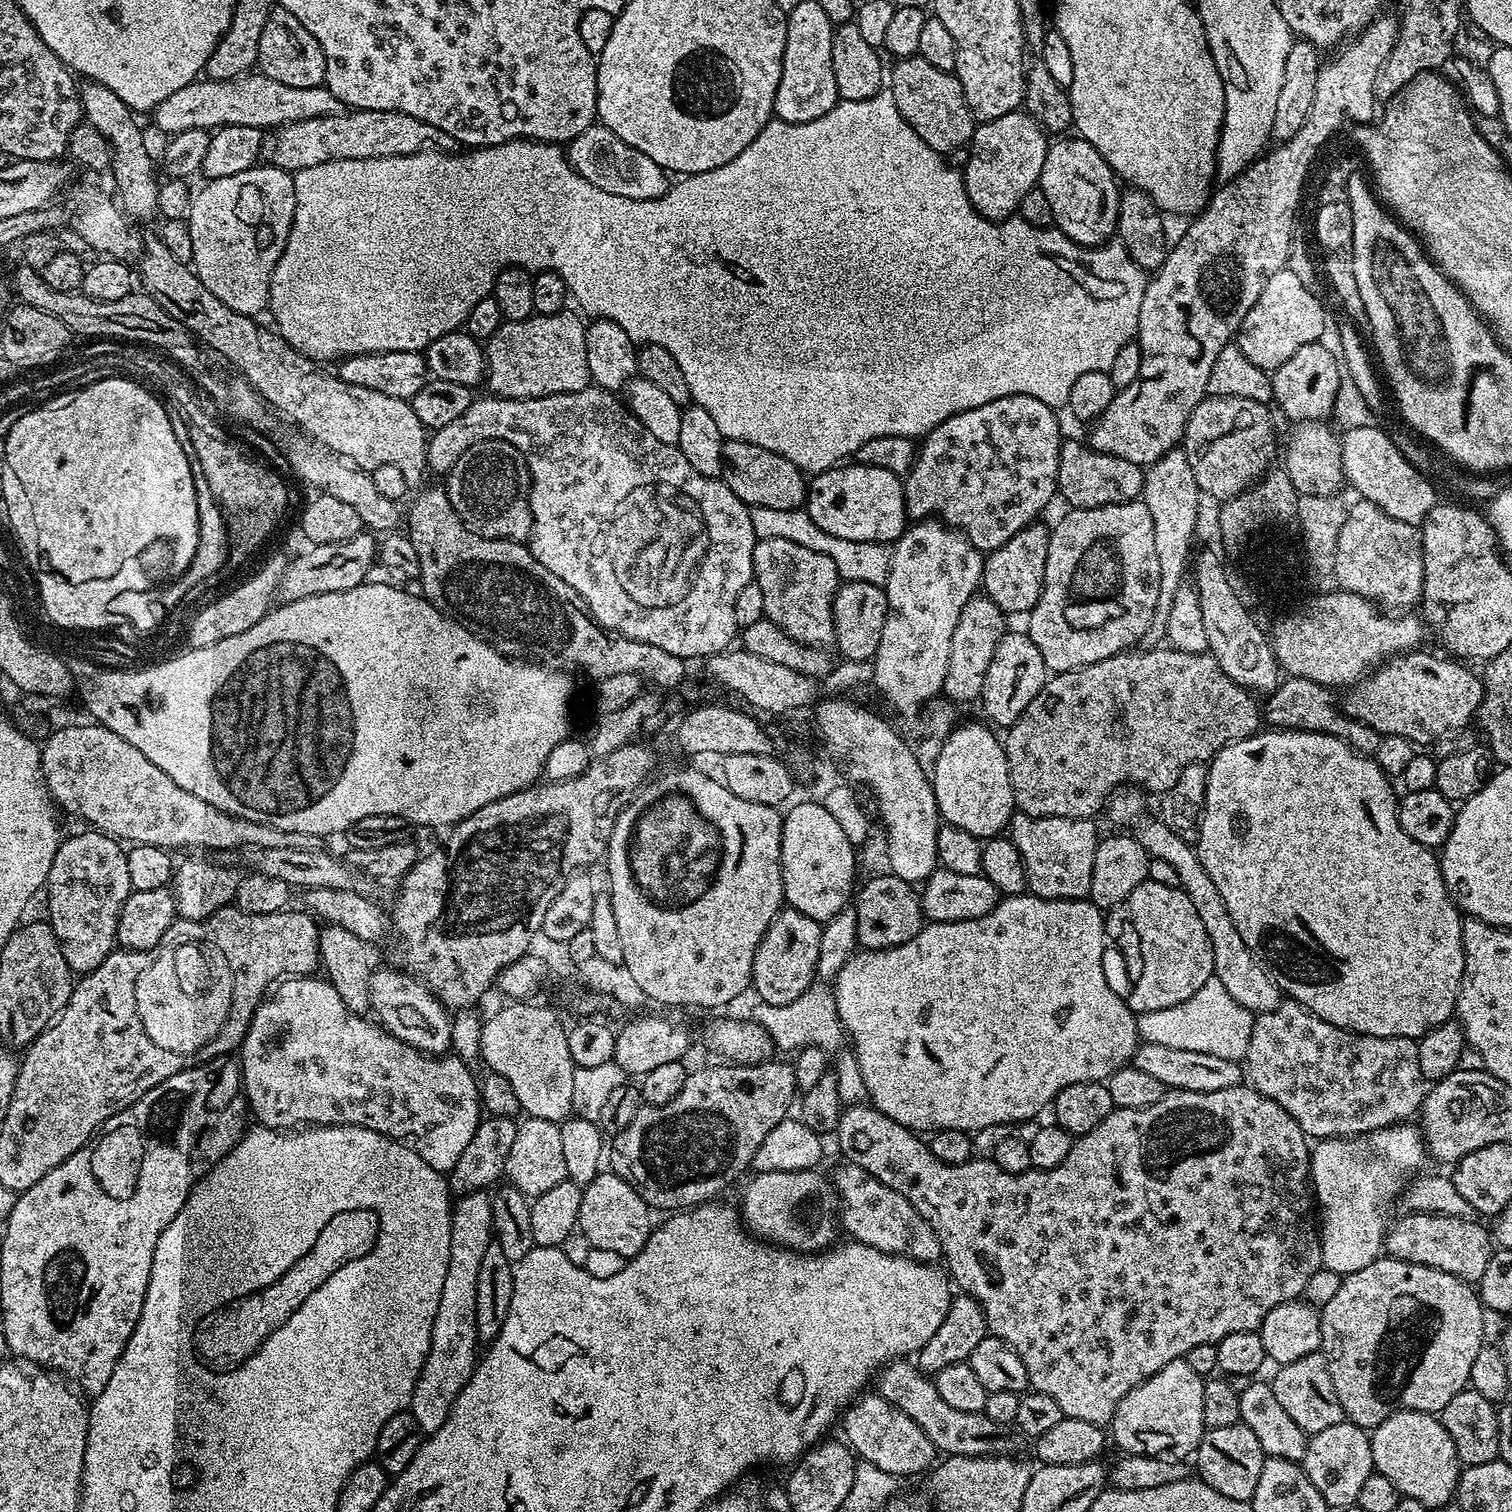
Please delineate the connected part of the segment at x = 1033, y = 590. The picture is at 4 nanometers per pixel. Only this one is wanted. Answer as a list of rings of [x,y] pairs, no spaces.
[[[1046,523],[1027,524],[1010,542],[998,546],[998,550],[984,557],[983,595],[989,596],[1006,614],[1021,612],[1027,614],[1038,602],[1046,574],[1046,554],[1050,546],[1050,528]]]

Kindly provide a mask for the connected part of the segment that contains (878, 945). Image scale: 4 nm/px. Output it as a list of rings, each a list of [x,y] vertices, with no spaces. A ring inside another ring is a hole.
[[[872,876],[859,885],[854,896],[856,909],[856,942],[861,949],[873,952],[902,946],[919,934],[926,921],[920,908],[920,892],[898,876]]]

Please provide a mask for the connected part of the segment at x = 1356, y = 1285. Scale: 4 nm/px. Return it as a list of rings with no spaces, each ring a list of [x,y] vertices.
[[[1381,1258],[1370,1262],[1370,1266],[1362,1266],[1362,1270],[1351,1272],[1343,1277],[1334,1293],[1334,1298],[1326,1302],[1324,1308],[1319,1309],[1320,1325],[1322,1326],[1322,1338],[1320,1339],[1320,1351],[1324,1353],[1330,1379],[1334,1381],[1334,1390],[1338,1394],[1338,1402],[1342,1402],[1342,1410],[1345,1417],[1359,1428],[1371,1430],[1377,1428],[1386,1418],[1390,1418],[1395,1412],[1431,1412],[1438,1414],[1462,1389],[1469,1387],[1468,1379],[1474,1363],[1474,1357],[1478,1350],[1485,1347],[1484,1340],[1484,1316],[1486,1309],[1480,1302],[1477,1289],[1467,1280],[1460,1280],[1454,1274],[1446,1274],[1442,1270],[1434,1270],[1430,1266],[1418,1266],[1414,1262],[1405,1260],[1393,1260]]]

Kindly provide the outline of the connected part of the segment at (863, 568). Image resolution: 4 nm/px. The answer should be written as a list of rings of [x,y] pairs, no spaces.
[[[758,506],[750,511],[750,523],[754,525],[757,540],[766,538],[787,538],[789,542],[798,542],[798,546],[806,546],[806,550],[818,550],[818,554],[826,554],[836,563],[841,581],[870,582],[881,586],[887,585],[890,574],[890,558],[892,553],[888,544],[874,542],[850,542],[846,538],[834,538],[834,534],[826,534],[814,524],[814,518],[806,510],[770,510],[770,506]]]

